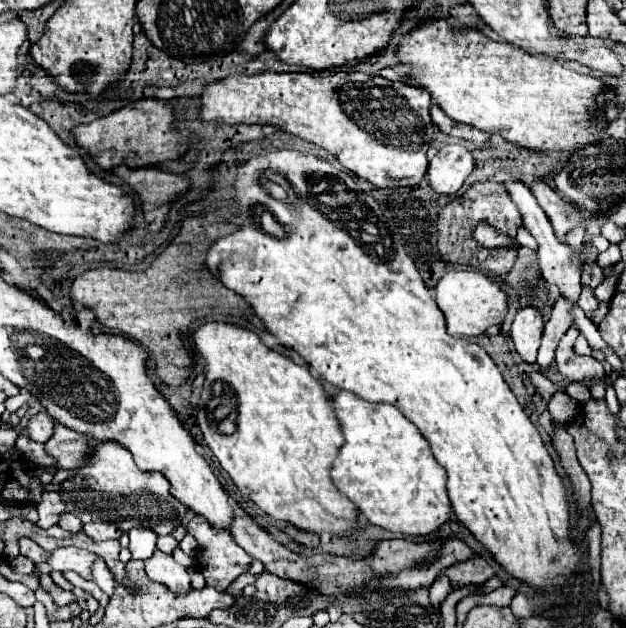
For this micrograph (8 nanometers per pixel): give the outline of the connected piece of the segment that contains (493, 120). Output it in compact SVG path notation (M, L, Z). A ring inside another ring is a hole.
M445 17L419 19L417 27L403 35L397 51L399 63L407 69L409 83L419 89L427 89L431 99L441 107L441 111L457 123L467 123L481 131L499 133L503 139L517 143L527 149L551 149L551 151L573 151L587 143L599 139L599 133L607 127L605 113L591 115L589 111L597 105L595 95L605 91L605 83L593 75L577 73L563 67L559 61L531 55L507 41L489 39L483 31L475 27L453 27Z

